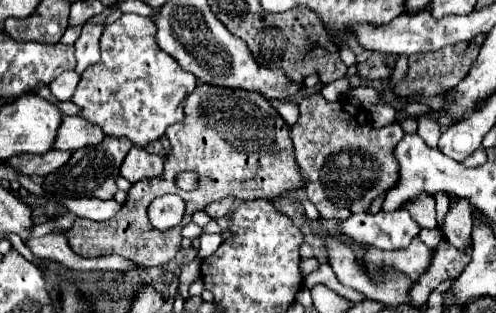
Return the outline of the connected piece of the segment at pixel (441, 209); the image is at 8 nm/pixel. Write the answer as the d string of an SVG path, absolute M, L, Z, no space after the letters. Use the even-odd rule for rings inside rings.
M445 192L436 193L434 195L434 198L436 201L436 214L437 214L438 228L440 228L444 221L444 217L449 210L449 200Z

